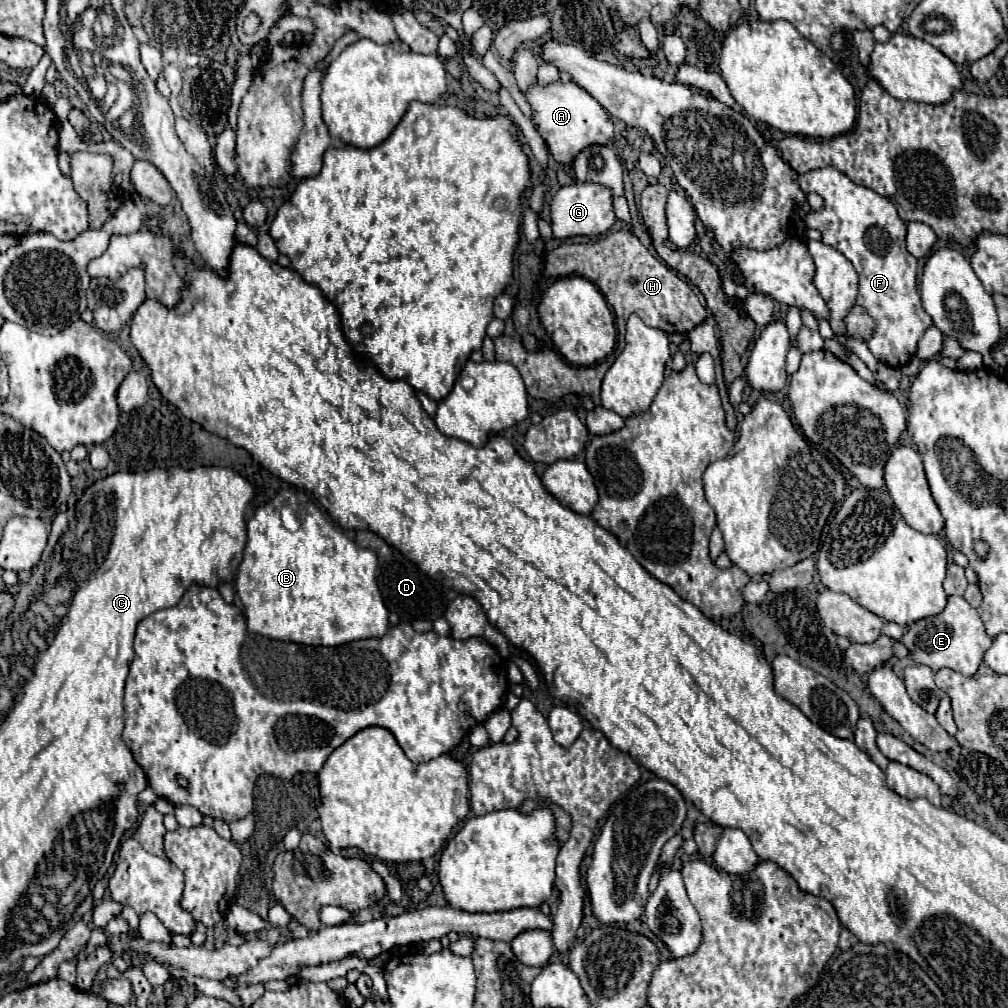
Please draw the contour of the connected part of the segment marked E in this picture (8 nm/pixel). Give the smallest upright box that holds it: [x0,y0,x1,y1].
[901,596,993,676]

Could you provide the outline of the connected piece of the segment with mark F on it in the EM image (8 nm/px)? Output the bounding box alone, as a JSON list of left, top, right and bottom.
[799,168,931,368]

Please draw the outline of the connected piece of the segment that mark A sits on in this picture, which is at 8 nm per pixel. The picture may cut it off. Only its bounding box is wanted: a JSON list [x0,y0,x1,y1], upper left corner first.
[525,80,613,164]

